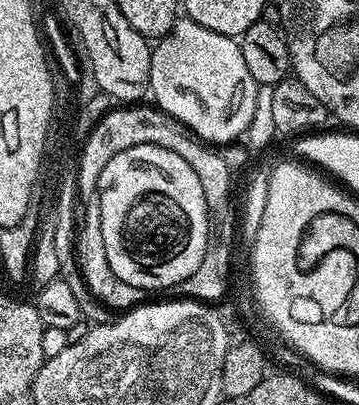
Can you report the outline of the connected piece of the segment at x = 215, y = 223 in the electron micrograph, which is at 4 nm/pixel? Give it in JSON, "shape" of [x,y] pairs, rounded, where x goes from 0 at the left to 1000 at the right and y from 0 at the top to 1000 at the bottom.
{"shape":[[[549,338],[496,341],[501,395],[518,398],[546,435],[557,435],[568,464],[568,504],[579,533],[579,593],[568,642],[557,642],[557,662],[535,672],[501,709],[504,733],[565,751],[607,751],[641,706],[641,644],[652,637],[652,573],[657,583],[657,533],[652,543],[652,444],[655,432],[635,420],[624,393],[593,358],[554,346]]]}

